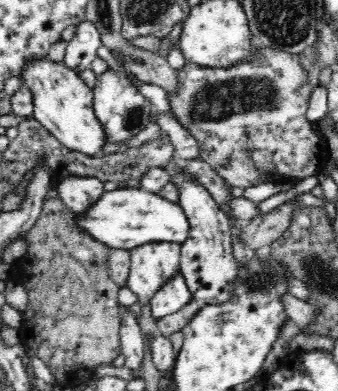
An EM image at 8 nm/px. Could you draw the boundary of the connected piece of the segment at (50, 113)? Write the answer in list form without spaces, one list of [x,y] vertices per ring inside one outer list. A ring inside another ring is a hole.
[[[32,53],[20,65],[20,77],[32,94],[33,117],[55,135],[66,147],[88,155],[100,153],[104,132],[93,112],[92,88],[80,77],[79,72],[64,62],[47,59],[46,54]]]

